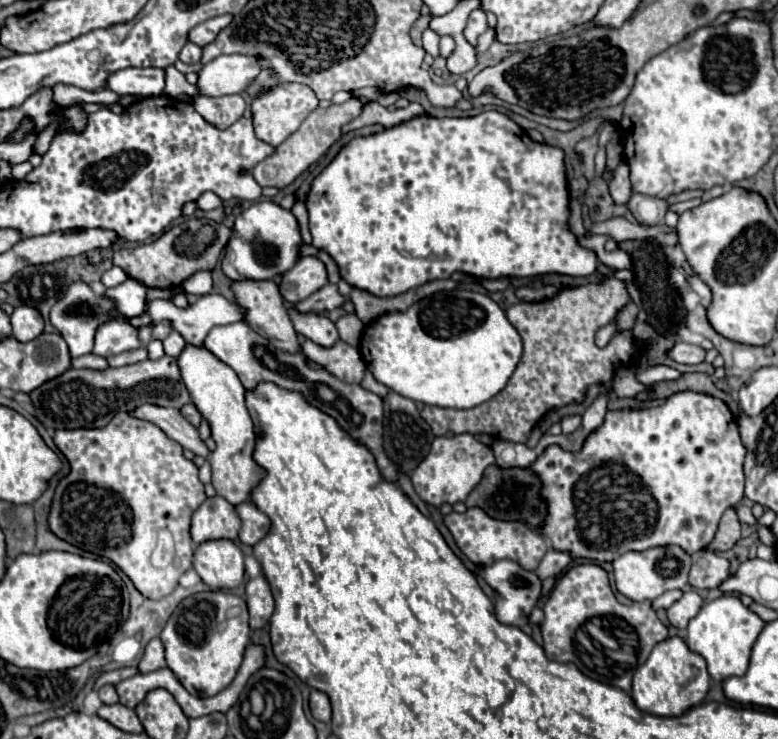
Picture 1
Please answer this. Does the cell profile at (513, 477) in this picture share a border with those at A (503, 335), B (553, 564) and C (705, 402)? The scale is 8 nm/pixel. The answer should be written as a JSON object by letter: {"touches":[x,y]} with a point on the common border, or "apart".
{"A":"apart","B":"apart","C":{"touches":[543,495]}}

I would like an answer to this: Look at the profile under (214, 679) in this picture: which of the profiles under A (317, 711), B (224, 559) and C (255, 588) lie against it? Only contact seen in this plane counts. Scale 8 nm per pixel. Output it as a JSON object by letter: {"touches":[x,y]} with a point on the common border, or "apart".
{"A":"apart","B":{"touches":[223,589]},"C":{"touches":[248,613]}}

